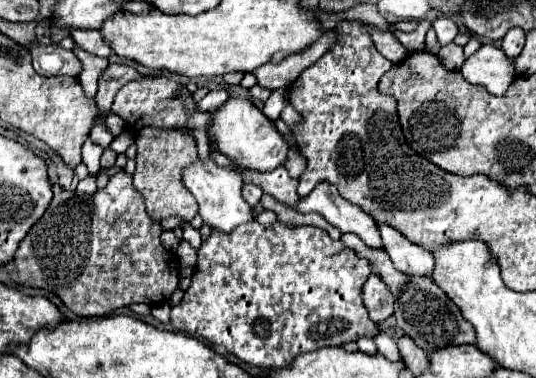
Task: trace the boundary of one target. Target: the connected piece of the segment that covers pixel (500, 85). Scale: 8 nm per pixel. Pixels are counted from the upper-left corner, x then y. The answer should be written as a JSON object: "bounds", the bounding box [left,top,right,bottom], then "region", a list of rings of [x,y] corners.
{"bounds":[462,44,516,96],"region":[[[484,44],[476,54],[466,58],[462,64],[462,76],[470,84],[482,84],[490,94],[502,96],[508,84],[516,78],[516,70],[510,58],[500,48]]]}

